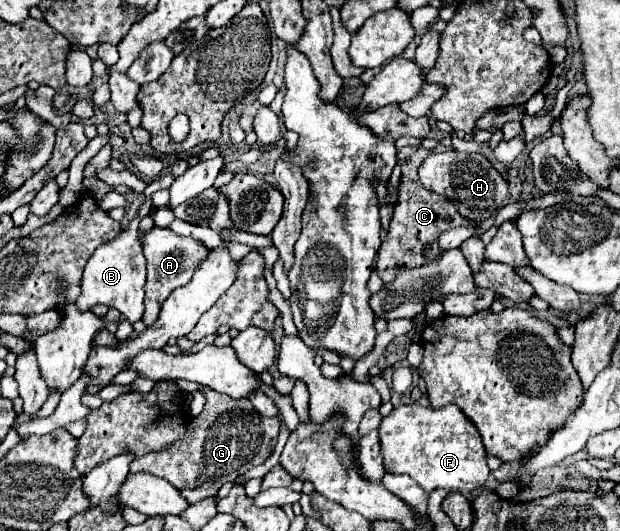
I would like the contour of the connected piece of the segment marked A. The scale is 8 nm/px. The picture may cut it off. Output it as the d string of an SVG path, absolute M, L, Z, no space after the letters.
M154 228L150 230L144 238L142 238L142 250L144 250L144 258L148 262L148 278L146 278L146 298L144 298L144 316L142 322L146 326L154 324L154 320L158 318L160 306L162 302L168 298L168 294L172 290L176 290L178 286L190 282L194 270L200 266L202 258L206 258L208 248L204 248L202 244L198 244L192 238L184 238L174 234L168 228Z

